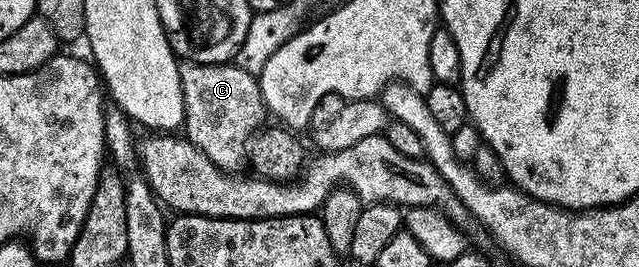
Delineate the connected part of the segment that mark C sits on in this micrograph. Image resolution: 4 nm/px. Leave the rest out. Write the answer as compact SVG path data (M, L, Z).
M237 63L224 65L183 64L180 68L182 94L184 95L184 137L193 143L223 171L238 171L247 164L246 144L259 132L262 120L267 120L266 104L262 102L258 78L253 73L244 71Z

